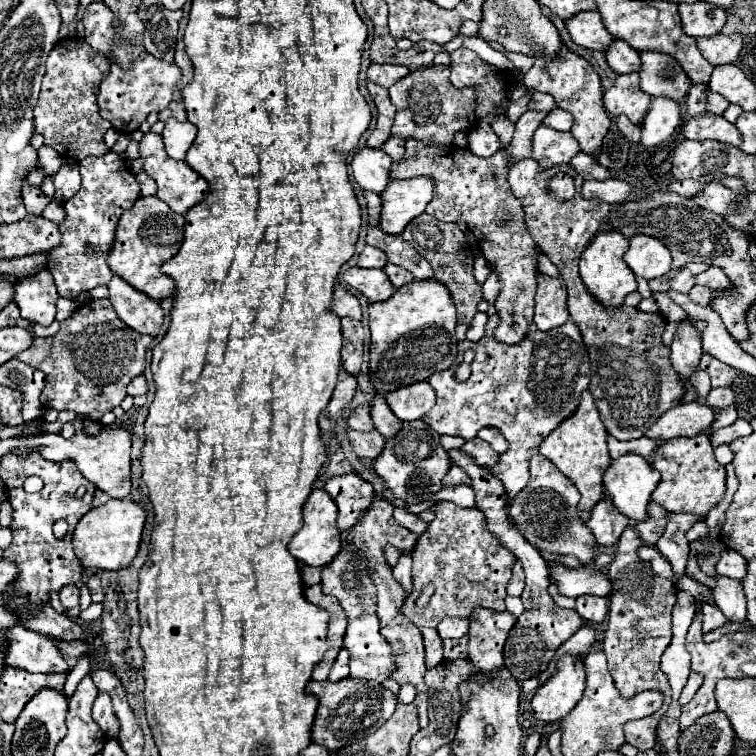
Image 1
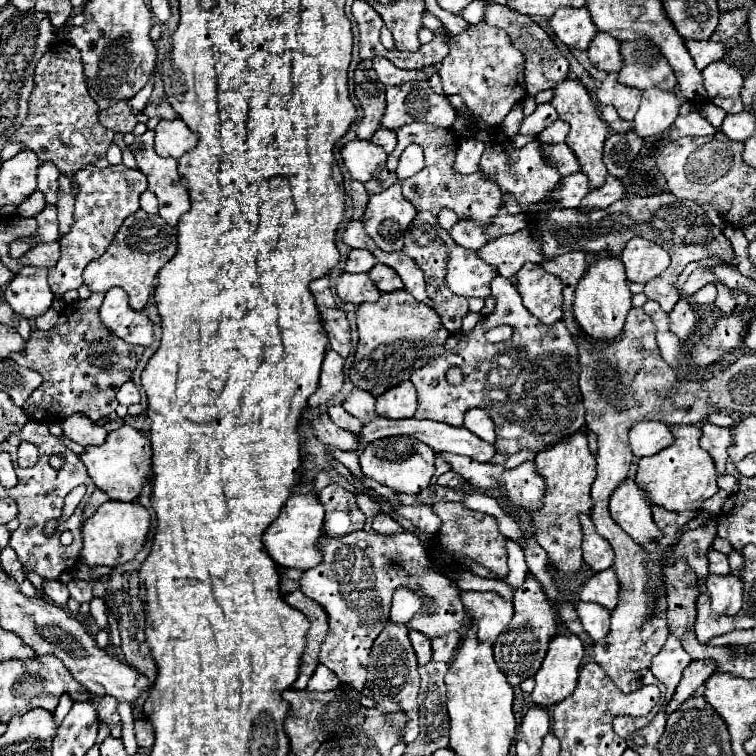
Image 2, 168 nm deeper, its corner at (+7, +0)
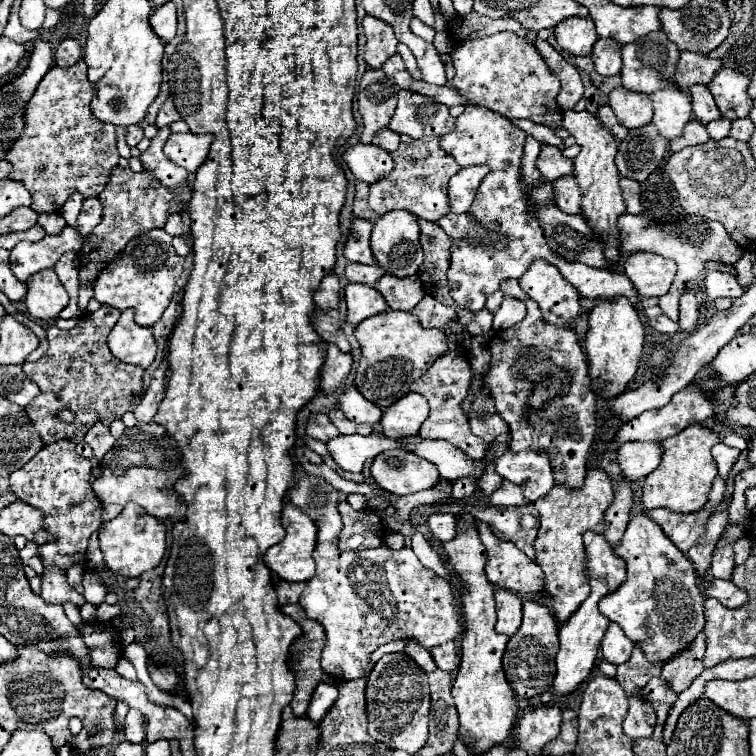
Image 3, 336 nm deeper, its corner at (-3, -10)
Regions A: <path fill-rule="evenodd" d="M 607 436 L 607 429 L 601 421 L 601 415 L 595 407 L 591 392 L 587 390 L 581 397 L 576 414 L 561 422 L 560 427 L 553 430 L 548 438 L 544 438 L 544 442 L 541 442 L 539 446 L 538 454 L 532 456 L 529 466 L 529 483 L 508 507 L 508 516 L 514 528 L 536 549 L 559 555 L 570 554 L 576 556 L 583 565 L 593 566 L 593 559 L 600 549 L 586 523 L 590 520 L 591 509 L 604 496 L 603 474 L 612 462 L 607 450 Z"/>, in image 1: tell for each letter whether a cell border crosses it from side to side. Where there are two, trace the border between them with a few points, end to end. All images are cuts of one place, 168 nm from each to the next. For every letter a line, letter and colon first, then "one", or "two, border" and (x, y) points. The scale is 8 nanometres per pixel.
A: two, border (538, 454), (544, 455), (576, 487), (579, 492), (576, 512), (578, 517), (585, 523)

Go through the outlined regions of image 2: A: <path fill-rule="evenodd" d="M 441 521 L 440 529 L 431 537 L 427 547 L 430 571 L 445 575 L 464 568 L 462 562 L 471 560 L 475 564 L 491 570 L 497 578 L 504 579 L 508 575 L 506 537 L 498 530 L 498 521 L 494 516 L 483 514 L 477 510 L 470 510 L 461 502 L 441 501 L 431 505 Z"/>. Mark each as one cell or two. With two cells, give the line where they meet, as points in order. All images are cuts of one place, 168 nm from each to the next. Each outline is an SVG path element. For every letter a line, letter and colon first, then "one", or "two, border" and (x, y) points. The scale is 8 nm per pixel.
A: one

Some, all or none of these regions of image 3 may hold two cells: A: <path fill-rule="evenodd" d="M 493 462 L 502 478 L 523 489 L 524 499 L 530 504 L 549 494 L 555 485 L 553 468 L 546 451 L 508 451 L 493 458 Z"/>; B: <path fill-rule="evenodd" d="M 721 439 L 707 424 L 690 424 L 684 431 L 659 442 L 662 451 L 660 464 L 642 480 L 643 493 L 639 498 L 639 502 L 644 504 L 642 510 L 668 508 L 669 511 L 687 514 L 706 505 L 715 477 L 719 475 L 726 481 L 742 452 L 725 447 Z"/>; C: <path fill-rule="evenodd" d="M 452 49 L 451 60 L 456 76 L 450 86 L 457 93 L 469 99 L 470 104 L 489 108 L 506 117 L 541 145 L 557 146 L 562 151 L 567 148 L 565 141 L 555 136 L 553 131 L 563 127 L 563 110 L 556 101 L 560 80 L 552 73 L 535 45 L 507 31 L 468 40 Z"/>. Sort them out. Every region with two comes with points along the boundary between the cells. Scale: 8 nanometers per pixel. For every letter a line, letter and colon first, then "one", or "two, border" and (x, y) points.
A: one
B: two, border (720, 443), (715, 444), (710, 449), (718, 474)
C: two, border (509, 119), (526, 118), (552, 129)

